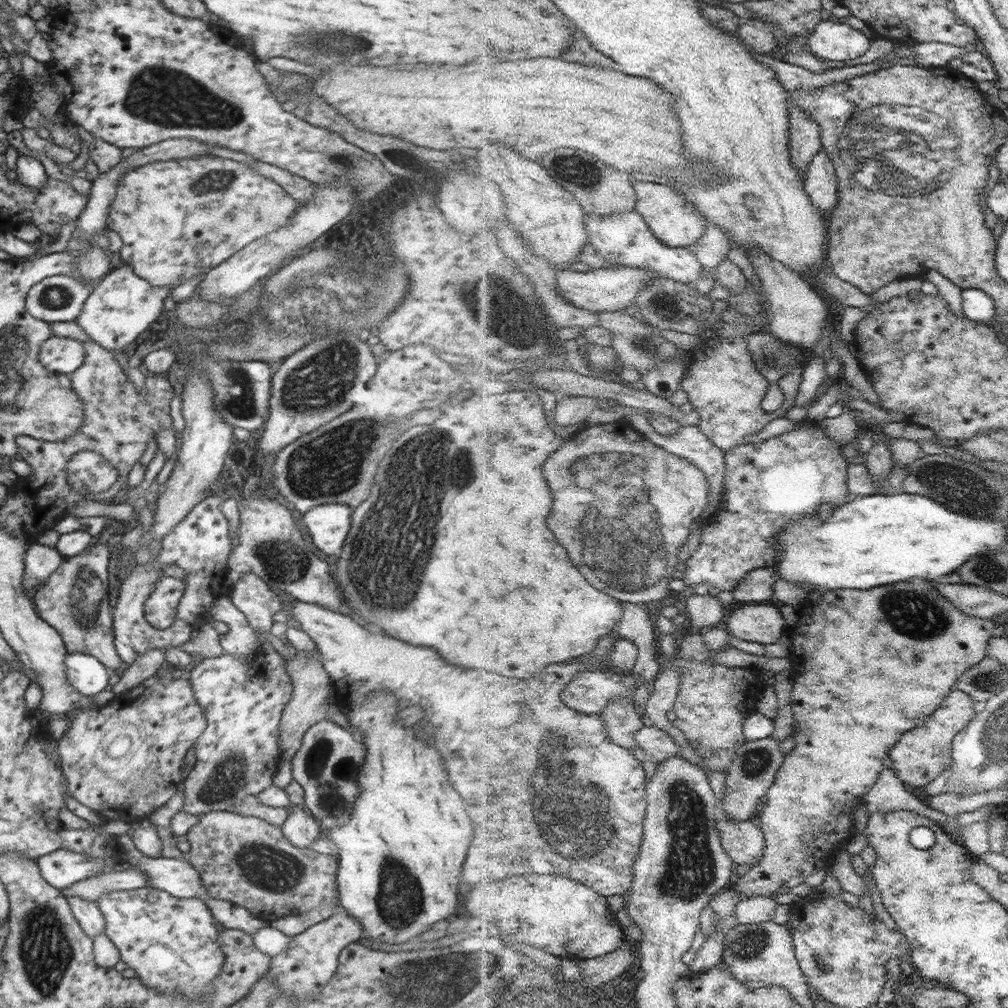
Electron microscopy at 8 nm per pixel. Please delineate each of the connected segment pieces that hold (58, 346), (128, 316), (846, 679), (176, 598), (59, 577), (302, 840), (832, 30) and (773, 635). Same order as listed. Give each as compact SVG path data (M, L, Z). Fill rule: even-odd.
M52 336L39 344L39 361L50 373L70 376L82 366L85 352L81 341Z
M129 265L113 269L102 281L99 281L82 306L76 322L88 336L107 351L123 350L124 346L136 341L137 336L158 319L164 308L164 300L171 296L174 287L157 287L146 280L140 280Z
M914 580L914 582L900 582L892 586L880 586L873 589L838 589L823 593L822 598L814 604L817 612L824 612L824 624L812 624L810 632L800 632L793 642L789 657L793 660L793 676L796 681L794 689L794 704L792 706L795 718L794 732L792 738L796 742L796 748L786 757L782 768L778 770L775 786L770 790L767 799L759 815L762 818L762 828L767 838L766 856L759 865L754 866L748 873L740 877L736 883L739 894L746 897L776 896L779 892L787 890L788 882L798 873L804 876L814 874L818 870L828 871L831 867L832 854L844 847L855 833L856 812L858 804L865 796L873 790L880 780L886 768L885 758L891 756L891 751L902 741L907 733L918 729L925 724L925 720L936 712L944 703L946 697L956 687L961 676L974 665L984 660L987 656L986 649L990 638L992 638L993 619L972 617L964 614L958 607L954 606L941 592L933 587L934 582L926 580Z
M163 576L156 585L154 592L145 602L145 619L154 627L164 630L178 620L181 598L186 590L186 582L172 577Z
M91 542L80 554L64 557L60 566L42 581L34 596L38 615L63 638L67 652L84 653L119 673L124 664L114 644L113 616L108 600L108 560L106 543Z
M291 805L288 812L281 826L284 836L294 847L311 849L313 842L324 834L321 824L304 806Z
M822 21L813 32L809 44L813 51L826 60L854 60L864 56L873 40L862 30L843 22Z
M752 602L735 609L725 627L730 635L738 638L772 644L784 636L787 625L786 618L778 606L769 602Z

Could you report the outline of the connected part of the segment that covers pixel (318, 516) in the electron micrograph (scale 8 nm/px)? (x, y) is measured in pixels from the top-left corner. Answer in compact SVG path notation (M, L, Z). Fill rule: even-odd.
M326 503L311 509L305 514L302 513L302 524L305 522L308 534L312 537L316 548L319 548L325 554L340 554L346 535L350 532L354 508L340 503Z

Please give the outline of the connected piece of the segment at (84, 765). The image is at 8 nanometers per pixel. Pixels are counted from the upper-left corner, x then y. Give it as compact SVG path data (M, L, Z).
M164 661L152 676L149 676L144 682L135 686L134 689L115 696L108 703L109 705L99 707L98 710L78 710L74 712L75 718L70 723L69 732L57 742L57 753L61 760L61 770L63 771L63 776L66 777L68 781L67 791L72 795L72 798L78 800L80 804L84 804L84 806L88 806L88 808L102 813L106 816L107 821L120 821L122 818L122 821L134 823L136 820L142 820L146 818L146 816L154 813L155 810L164 808L168 799L172 798L175 793L183 791L183 760L188 750L194 746L194 742L202 736L202 732L206 730L208 724L206 723L206 717L204 717L204 710L198 705L198 701L195 699L189 675L184 673L184 676L175 679L173 671L174 666L172 666L171 669L169 662Z

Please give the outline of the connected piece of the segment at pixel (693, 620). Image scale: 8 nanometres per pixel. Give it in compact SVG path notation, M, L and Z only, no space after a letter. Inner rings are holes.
M694 594L688 598L688 625L689 628L702 630L716 626L726 616L726 605L717 596Z

